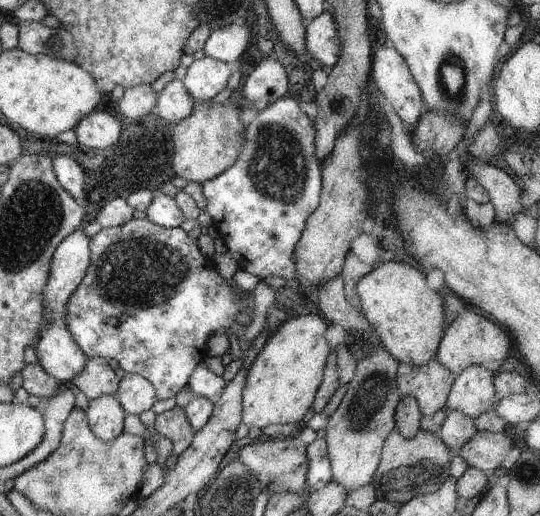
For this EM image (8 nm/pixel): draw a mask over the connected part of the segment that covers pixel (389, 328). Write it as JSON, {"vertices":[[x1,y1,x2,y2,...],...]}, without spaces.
{"vertices":[[384,262,380,268,368,272,356,284,360,298,360,314,370,322,378,334,378,342,398,364,412,364,416,368,430,362,444,336,444,300,424,282,424,276,408,264]]}

